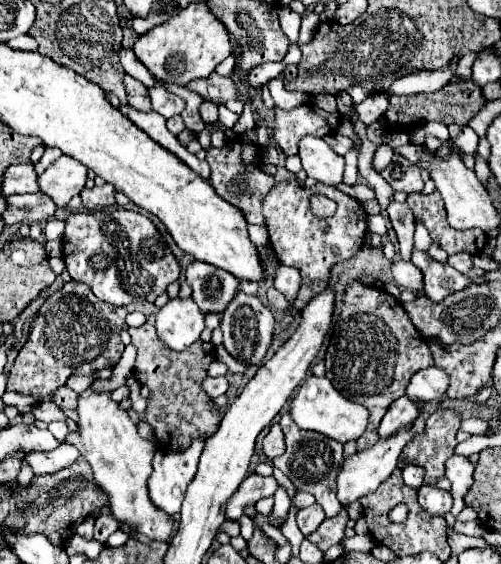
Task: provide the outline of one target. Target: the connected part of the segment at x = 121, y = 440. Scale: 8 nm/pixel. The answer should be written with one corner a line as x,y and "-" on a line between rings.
91,389
79,395
79,431
67,437
67,443
77,445
85,461
95,473
95,481
107,497
111,515
125,525
131,525
135,533
143,533
153,541
169,541
173,535
173,517
153,505
147,489
151,473
151,459
155,455
155,443
143,439
137,433
137,425
129,419
127,411
111,399
109,393
93,393

